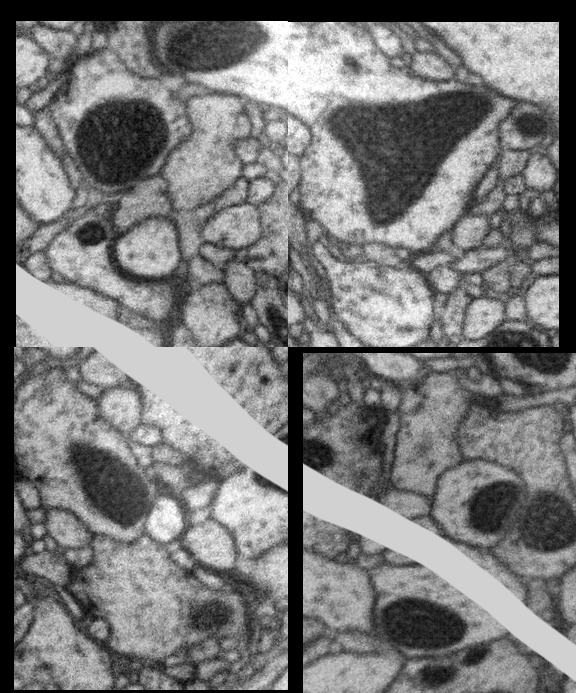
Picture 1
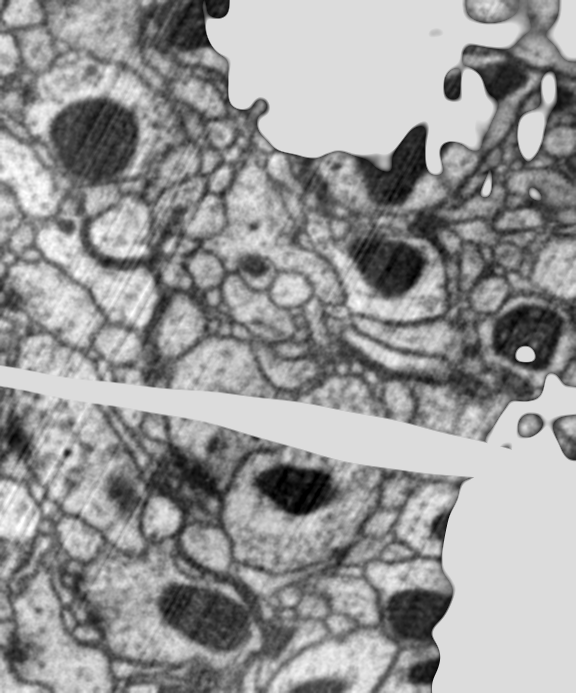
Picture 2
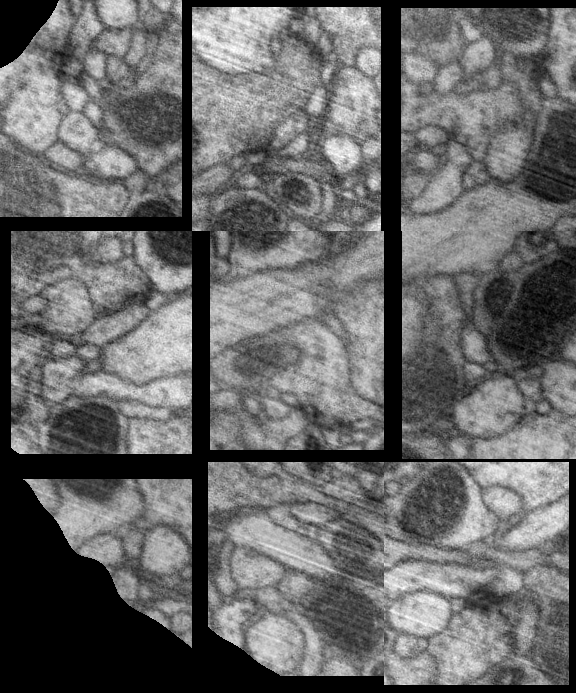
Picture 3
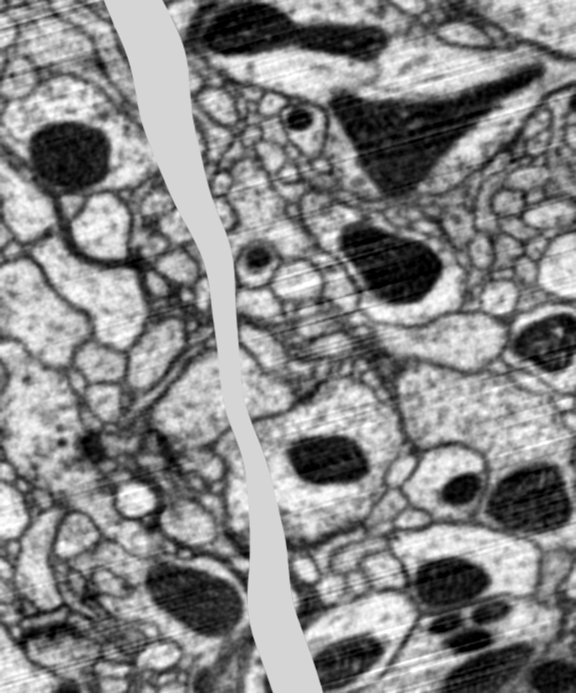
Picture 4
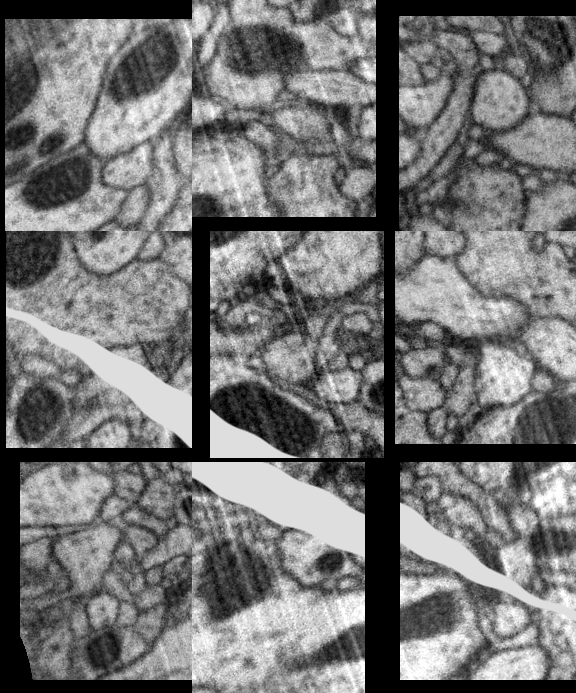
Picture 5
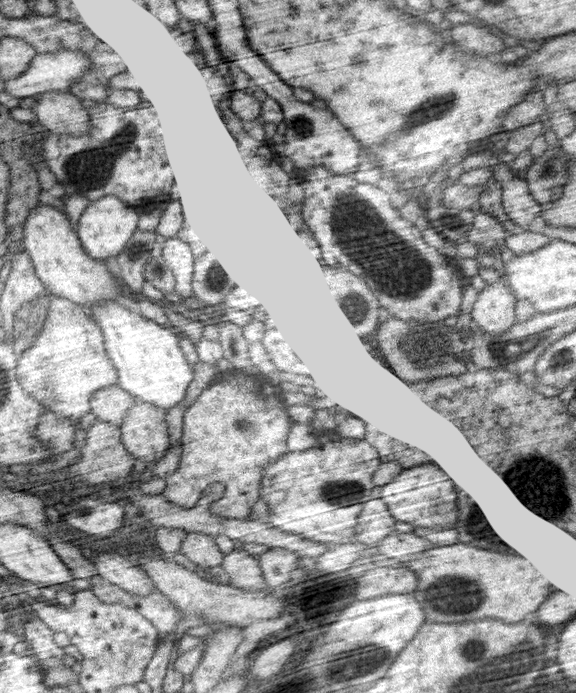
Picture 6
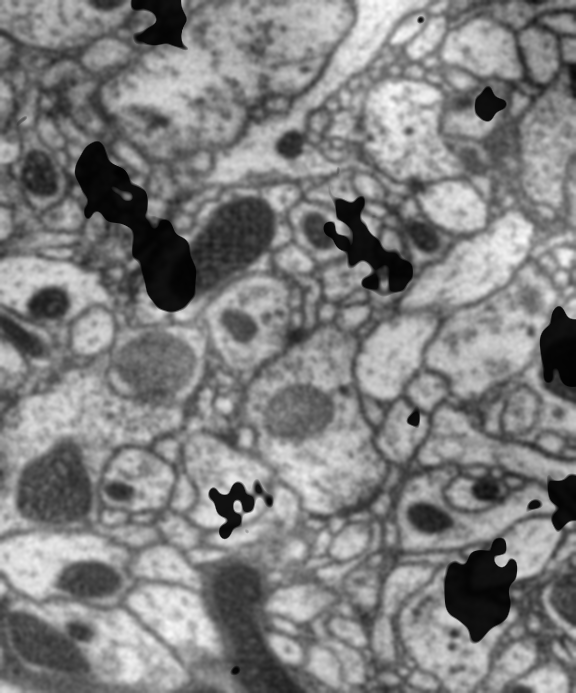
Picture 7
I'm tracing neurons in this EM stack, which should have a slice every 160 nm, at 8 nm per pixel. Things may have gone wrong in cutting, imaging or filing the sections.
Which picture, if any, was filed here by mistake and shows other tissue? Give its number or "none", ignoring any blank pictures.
3

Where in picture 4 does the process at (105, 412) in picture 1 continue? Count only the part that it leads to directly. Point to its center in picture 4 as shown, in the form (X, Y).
(105, 401)

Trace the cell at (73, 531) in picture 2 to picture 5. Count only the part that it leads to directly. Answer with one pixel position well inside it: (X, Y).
(420, 105)

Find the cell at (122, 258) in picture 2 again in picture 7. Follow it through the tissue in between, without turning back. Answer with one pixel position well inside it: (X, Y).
(452, 205)

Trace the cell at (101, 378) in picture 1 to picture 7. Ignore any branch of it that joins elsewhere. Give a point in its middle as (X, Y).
(427, 391)

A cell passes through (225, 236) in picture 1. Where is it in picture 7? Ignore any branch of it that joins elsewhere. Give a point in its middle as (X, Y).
(340, 279)

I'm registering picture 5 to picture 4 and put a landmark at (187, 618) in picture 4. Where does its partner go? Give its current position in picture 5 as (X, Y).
(273, 32)

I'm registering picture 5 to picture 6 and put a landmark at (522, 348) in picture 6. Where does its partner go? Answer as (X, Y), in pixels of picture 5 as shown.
(70, 413)

